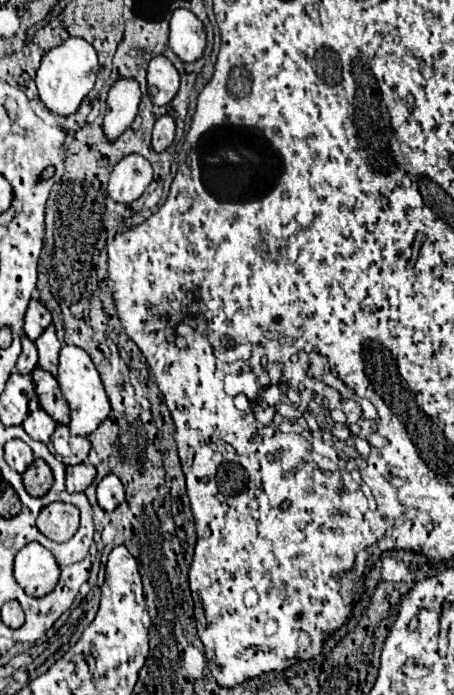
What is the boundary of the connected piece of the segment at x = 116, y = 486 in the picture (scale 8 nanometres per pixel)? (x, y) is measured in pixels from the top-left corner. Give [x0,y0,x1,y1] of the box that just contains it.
[96,472,124,512]

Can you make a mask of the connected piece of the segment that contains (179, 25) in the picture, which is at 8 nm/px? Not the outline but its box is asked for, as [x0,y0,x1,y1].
[170,8,206,62]

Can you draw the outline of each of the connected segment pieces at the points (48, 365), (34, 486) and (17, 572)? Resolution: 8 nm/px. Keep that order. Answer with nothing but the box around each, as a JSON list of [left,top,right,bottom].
[[36,326,60,376],[22,460,54,496],[14,542,60,598]]

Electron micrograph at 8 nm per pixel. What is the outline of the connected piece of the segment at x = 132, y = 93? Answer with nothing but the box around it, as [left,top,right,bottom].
[104,78,140,140]

